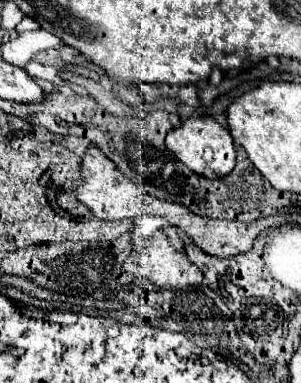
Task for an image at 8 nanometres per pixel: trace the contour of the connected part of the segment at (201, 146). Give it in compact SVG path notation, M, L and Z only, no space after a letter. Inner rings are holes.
M199 115L199 117L185 119L179 129L173 129L167 133L165 145L181 163L185 163L191 171L195 171L207 179L225 177L235 167L235 147L233 147L231 135L211 115Z

